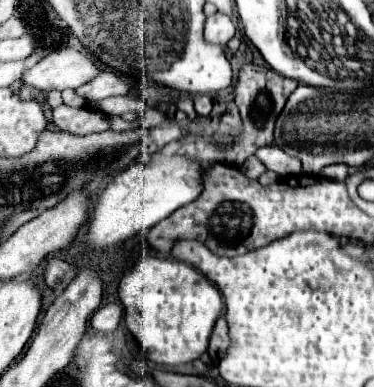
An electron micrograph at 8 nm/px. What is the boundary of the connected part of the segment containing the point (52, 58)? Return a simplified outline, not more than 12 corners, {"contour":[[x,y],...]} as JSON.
{"contour":[[78,49],[48,53],[22,77],[40,91],[78,89],[102,67]]}

